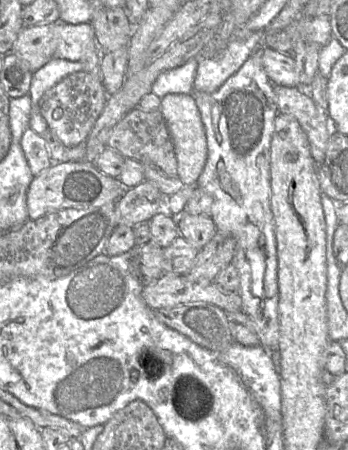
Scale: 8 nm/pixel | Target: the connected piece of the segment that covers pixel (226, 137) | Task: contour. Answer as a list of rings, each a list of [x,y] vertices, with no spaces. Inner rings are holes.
[[[258,47],[250,58],[242,65],[242,67],[230,78],[228,78],[225,83],[213,93],[204,92],[193,92],[192,95],[195,99],[197,107],[201,114],[201,119],[206,131],[207,139],[207,160],[204,169],[199,176],[196,186],[205,190],[208,194],[213,197],[213,204],[211,207],[211,212],[208,215],[213,220],[217,232],[229,234],[235,238],[237,246],[235,255],[232,260],[232,264],[236,267],[240,277],[240,287],[238,293],[242,299],[242,311],[251,319],[253,322],[255,331],[259,337],[260,345],[267,351],[272,351],[277,349],[279,343],[279,313],[278,313],[278,301],[279,301],[279,291],[278,291],[278,260],[277,260],[277,244],[275,236],[275,228],[273,222],[273,213],[271,210],[271,187],[270,187],[270,147],[271,140],[275,128],[275,117],[279,113],[277,105],[277,96],[274,92],[274,84],[271,82],[267,76],[263,65],[262,65],[262,48]]]

